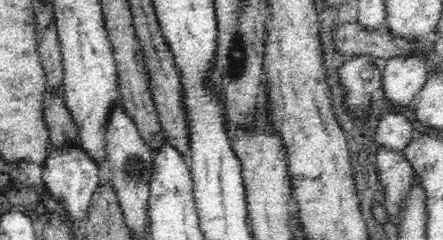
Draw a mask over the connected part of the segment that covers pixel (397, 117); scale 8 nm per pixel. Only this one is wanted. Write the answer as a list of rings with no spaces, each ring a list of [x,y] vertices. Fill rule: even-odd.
[[[391,107],[389,111],[385,111],[379,119],[379,127],[375,134],[376,145],[382,145],[387,149],[397,151],[397,149],[405,149],[405,145],[416,137],[417,132],[413,129],[413,121],[409,121],[403,115],[403,109]]]

